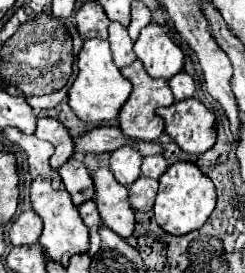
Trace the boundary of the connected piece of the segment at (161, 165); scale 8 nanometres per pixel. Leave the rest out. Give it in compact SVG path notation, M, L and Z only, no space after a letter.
M158 154L158 156L146 156L144 164L142 164L142 176L158 180L166 172L166 168L168 168L168 162L164 160L162 154Z

